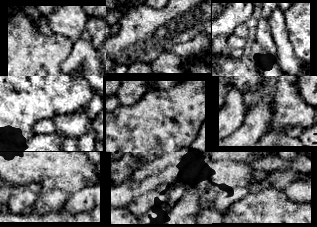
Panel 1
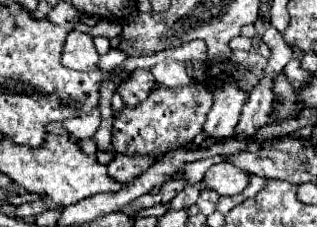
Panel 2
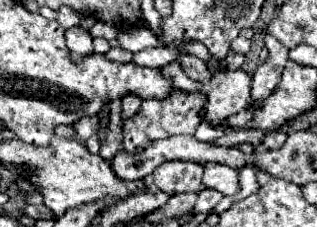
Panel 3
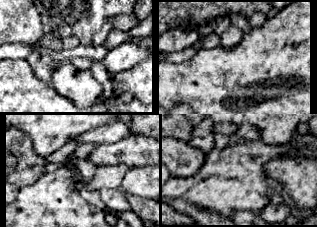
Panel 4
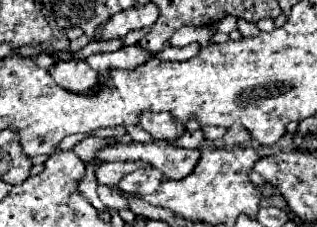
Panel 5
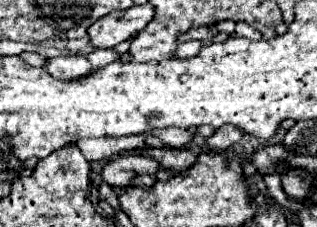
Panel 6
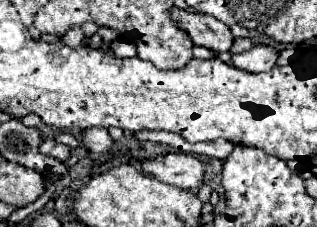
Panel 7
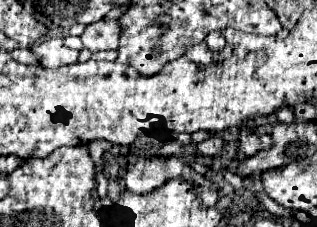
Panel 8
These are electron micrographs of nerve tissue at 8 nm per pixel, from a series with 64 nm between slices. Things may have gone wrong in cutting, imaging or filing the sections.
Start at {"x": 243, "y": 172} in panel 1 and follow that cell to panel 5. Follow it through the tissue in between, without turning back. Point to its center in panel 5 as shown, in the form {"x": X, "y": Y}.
{"x": 109, "y": 174}

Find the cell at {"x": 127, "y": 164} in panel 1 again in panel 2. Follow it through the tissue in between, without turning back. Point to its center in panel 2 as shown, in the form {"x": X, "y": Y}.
{"x": 124, "y": 168}

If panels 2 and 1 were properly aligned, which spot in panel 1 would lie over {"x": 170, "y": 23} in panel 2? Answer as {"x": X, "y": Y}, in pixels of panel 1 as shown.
{"x": 169, "y": 20}

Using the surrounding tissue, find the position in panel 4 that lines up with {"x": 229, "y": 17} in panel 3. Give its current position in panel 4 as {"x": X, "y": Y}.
{"x": 80, "y": 15}

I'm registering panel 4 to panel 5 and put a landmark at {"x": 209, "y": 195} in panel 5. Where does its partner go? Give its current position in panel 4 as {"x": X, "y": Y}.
{"x": 212, "y": 193}

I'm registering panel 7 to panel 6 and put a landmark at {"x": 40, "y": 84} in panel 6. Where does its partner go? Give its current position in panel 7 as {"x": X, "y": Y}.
{"x": 276, "y": 84}

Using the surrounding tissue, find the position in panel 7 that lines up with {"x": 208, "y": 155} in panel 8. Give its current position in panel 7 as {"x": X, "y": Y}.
{"x": 108, "y": 155}

